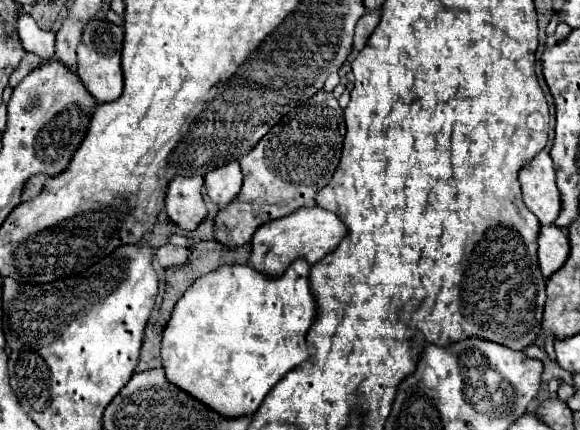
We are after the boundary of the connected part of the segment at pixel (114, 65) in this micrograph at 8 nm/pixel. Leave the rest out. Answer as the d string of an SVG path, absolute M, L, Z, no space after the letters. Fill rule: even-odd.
M92 20L78 44L78 76L86 90L96 96L98 102L112 102L122 94L122 40L124 28L108 20Z

